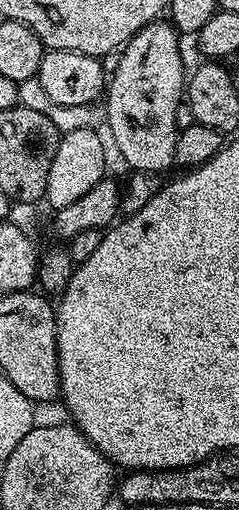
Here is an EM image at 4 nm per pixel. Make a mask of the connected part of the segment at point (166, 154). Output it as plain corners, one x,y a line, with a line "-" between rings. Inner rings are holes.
156,20
126,43
116,70
111,73
104,116
114,144
131,171
160,174
173,167
179,132
176,108
182,104
186,83
178,41
179,35
171,23

